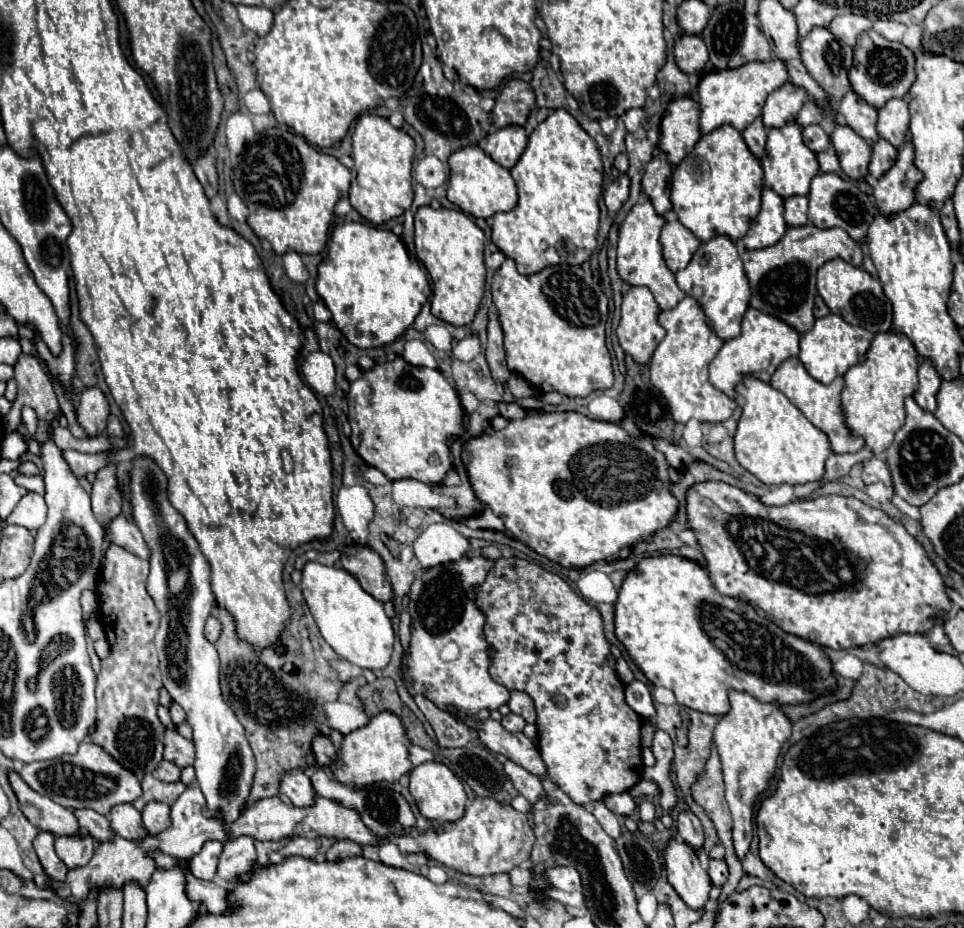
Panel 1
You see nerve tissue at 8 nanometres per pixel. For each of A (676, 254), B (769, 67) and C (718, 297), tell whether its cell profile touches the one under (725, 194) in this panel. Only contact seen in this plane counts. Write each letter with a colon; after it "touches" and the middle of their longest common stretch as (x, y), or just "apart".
A: touches (687, 229)
B: touches (721, 125)
C: touches (720, 235)

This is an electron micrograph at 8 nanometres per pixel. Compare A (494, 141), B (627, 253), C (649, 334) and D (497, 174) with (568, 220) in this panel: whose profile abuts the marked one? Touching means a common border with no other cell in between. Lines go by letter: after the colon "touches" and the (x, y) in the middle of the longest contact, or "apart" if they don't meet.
A: touches (521, 153)
B: apart
C: apart
D: touches (516, 194)

